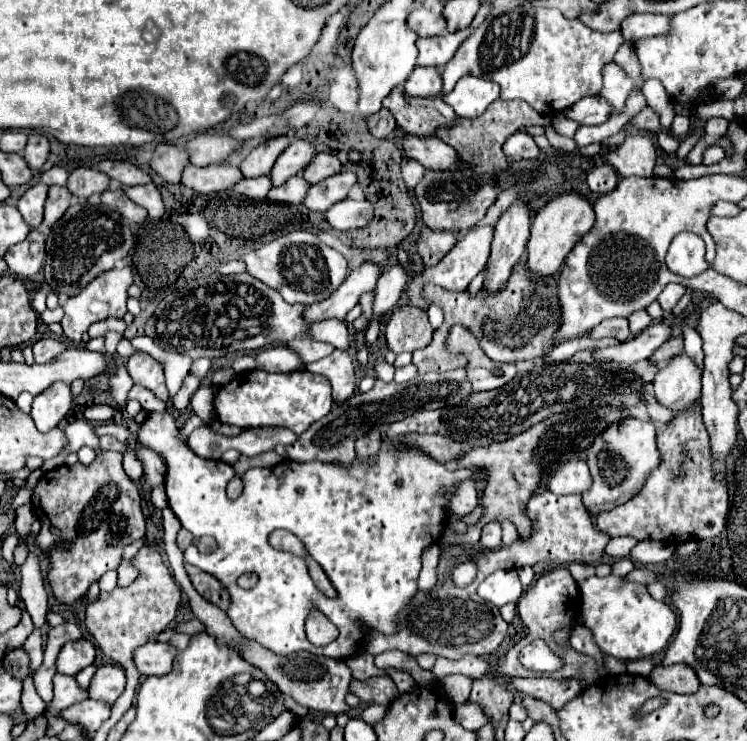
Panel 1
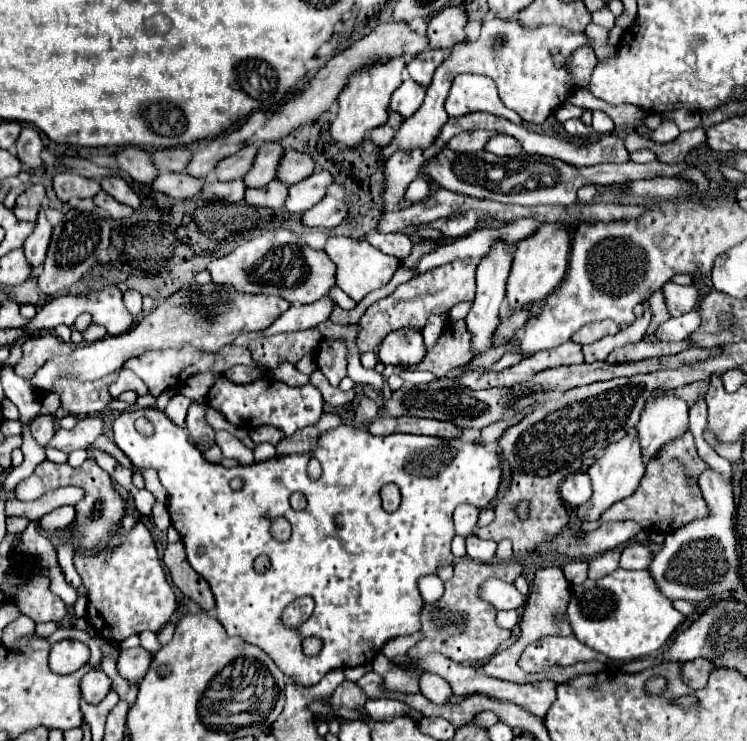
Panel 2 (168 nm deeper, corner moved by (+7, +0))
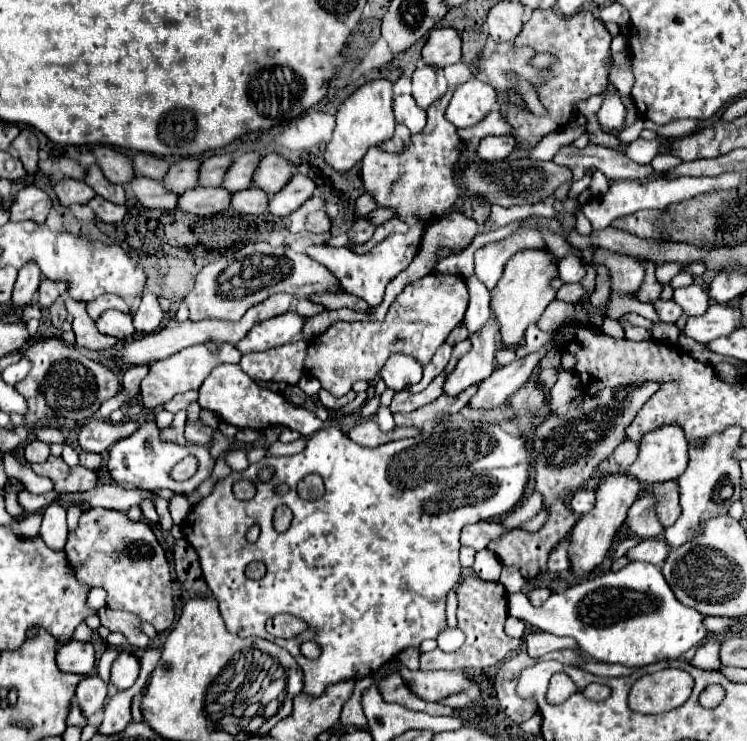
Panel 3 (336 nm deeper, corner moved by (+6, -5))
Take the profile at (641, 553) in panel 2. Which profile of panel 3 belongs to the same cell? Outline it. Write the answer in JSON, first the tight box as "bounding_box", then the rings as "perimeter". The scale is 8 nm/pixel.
{"bounding_box":[627,539,671,565],"perimeter":[[[643,539],[627,553],[627,557],[633,561],[649,561],[653,565],[663,565],[669,551],[671,547],[663,539]]]}

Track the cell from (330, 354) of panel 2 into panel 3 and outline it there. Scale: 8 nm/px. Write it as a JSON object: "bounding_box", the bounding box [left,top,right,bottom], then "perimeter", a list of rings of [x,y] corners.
{"bounding_box":[305,273,469,397],"perimeter":[[[429,273],[409,283],[397,295],[383,323],[337,321],[329,325],[321,335],[313,337],[307,347],[305,371],[319,379],[325,391],[341,397],[353,387],[355,381],[373,381],[393,353],[411,355],[421,365],[427,365],[447,335],[453,331],[453,327],[463,323],[467,303],[469,293],[465,279],[449,273]]]}

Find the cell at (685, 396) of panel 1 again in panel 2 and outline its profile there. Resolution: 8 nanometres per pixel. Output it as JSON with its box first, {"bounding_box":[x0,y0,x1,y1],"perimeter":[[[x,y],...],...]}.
{"bounding_box":[638,388,688,462],"perimeter":[[[658,388],[644,406],[638,422],[638,436],[644,462],[648,462],[660,446],[678,438],[688,428],[688,404],[682,398],[670,394],[670,390]]]}

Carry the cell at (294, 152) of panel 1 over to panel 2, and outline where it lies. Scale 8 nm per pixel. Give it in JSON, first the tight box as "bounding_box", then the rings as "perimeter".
{"bounding_box":[244,142,284,188],"perimeter":[[[278,142],[262,144],[256,154],[256,162],[252,170],[244,176],[244,182],[248,184],[248,188],[262,188],[268,182],[272,182],[276,178],[276,172],[278,172],[276,168],[280,166],[282,156],[284,156],[284,148]]]}

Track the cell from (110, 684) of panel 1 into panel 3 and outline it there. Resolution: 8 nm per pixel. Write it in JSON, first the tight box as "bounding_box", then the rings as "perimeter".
{"bounding_box":[75,675,107,717],"perimeter":[[[89,675],[77,685],[75,697],[79,701],[83,715],[89,717],[103,709],[105,699],[107,699],[107,683],[99,675]]]}

